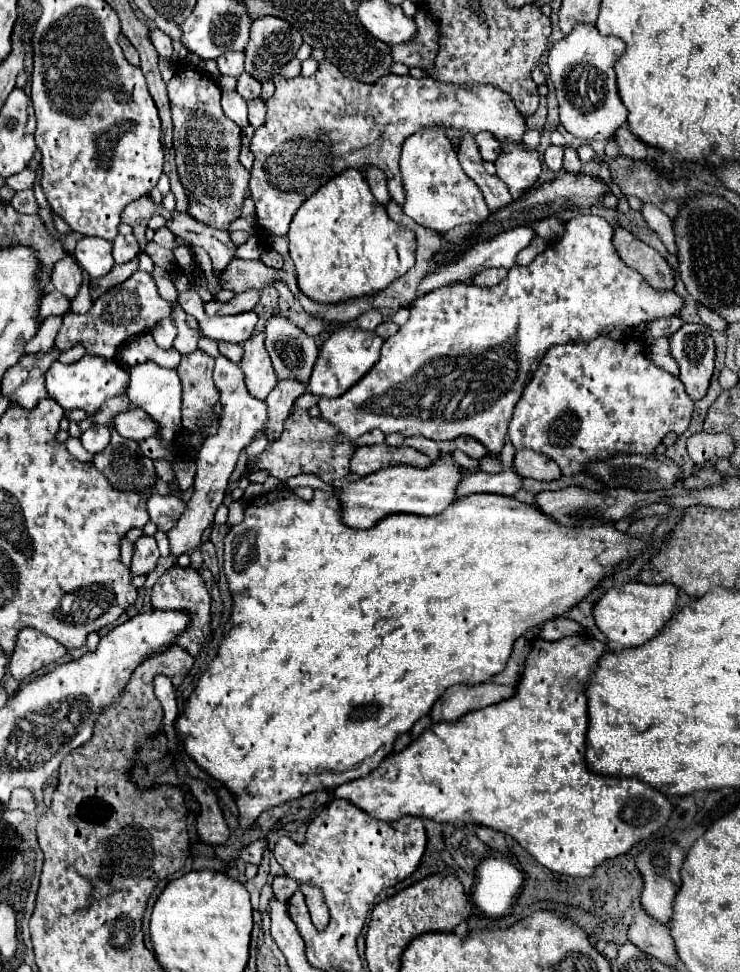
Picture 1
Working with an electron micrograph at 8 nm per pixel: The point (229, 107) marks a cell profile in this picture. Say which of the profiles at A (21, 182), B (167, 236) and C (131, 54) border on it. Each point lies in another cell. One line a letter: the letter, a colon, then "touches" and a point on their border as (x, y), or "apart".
A: apart
B: apart
C: apart

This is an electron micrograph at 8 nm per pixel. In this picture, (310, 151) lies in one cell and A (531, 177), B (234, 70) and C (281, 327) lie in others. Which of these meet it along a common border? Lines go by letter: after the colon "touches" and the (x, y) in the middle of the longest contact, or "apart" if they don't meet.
A: touches (510, 142)
B: apart
C: apart

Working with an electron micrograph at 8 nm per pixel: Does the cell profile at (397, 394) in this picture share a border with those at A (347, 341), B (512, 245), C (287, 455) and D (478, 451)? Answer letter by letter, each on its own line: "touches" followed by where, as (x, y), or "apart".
A: touches (360, 378)
B: touches (444, 286)
C: touches (349, 437)
D: touches (475, 440)

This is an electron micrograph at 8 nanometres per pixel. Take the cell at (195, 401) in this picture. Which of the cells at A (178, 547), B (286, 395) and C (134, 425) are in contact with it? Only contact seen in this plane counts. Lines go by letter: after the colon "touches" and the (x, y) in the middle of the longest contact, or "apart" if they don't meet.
A: touches (214, 382)
B: apart
C: apart

